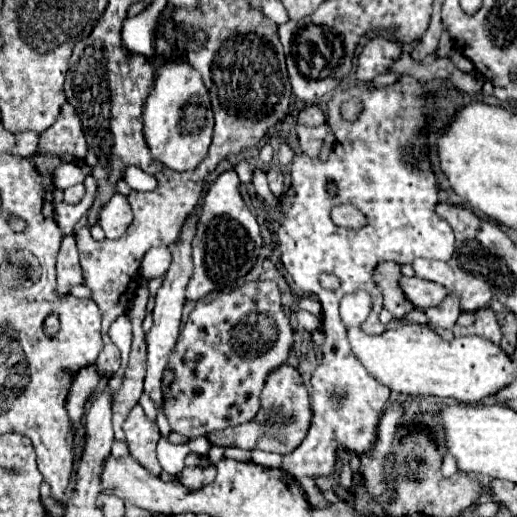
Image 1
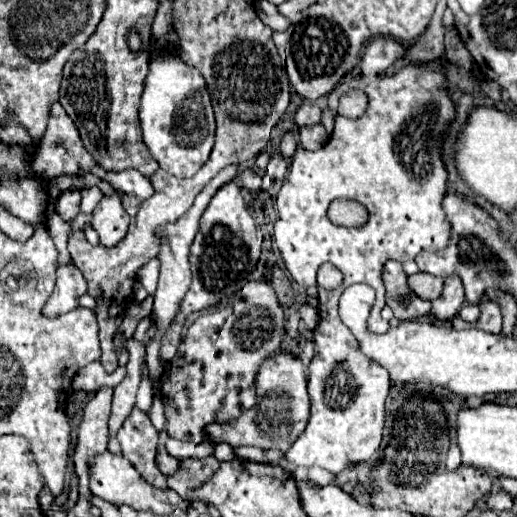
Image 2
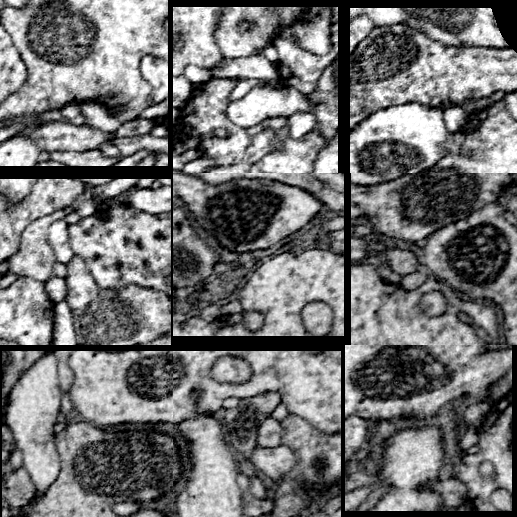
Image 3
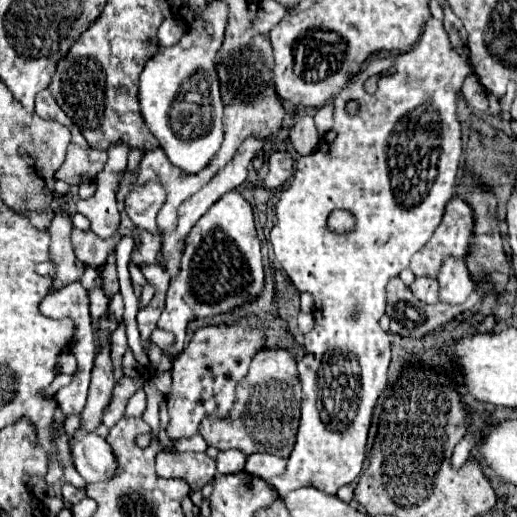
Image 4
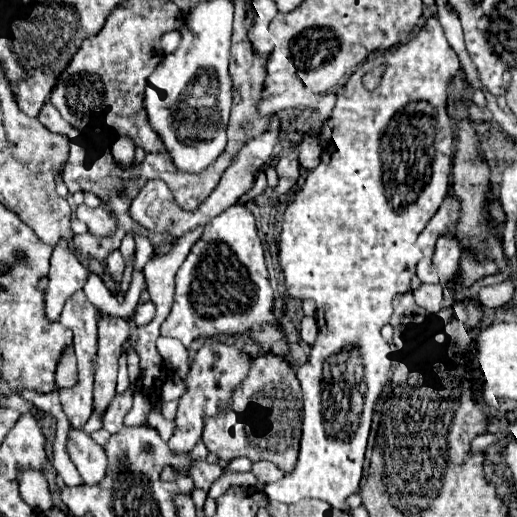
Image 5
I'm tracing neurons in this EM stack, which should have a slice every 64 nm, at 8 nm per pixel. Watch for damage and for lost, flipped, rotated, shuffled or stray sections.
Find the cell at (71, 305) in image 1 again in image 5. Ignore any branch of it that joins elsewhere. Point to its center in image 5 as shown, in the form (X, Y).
(12, 326)

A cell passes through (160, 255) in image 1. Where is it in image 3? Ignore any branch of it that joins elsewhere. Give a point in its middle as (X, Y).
(204, 164)

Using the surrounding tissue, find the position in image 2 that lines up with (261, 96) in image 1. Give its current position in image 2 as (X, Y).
(260, 102)

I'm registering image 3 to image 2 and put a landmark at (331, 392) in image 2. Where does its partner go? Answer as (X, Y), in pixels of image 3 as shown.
(148, 370)

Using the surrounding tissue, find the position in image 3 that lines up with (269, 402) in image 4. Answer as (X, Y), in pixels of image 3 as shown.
(123, 313)

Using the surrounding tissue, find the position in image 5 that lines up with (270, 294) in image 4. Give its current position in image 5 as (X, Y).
(274, 301)

